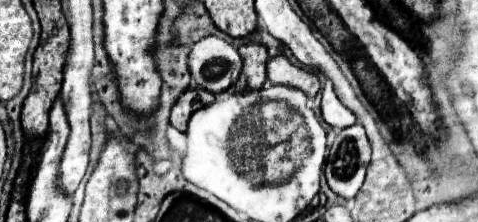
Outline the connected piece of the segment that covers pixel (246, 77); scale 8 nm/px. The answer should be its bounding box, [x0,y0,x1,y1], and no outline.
[236,43,268,91]

